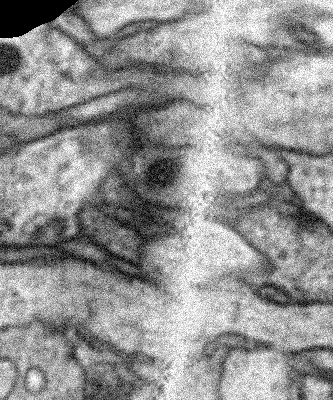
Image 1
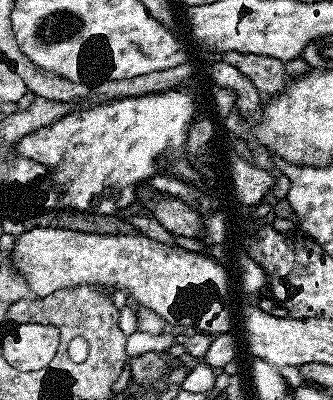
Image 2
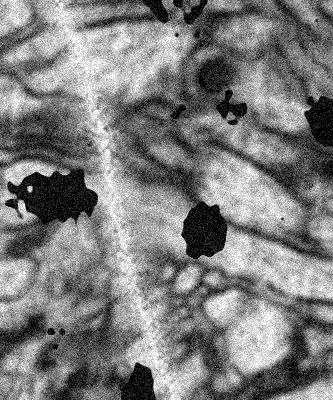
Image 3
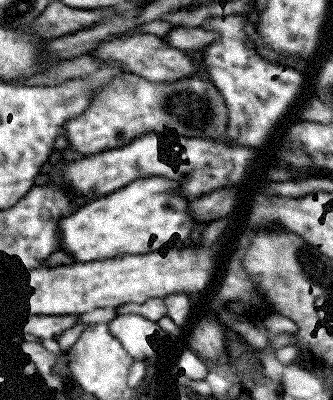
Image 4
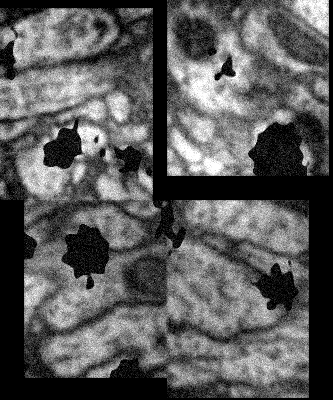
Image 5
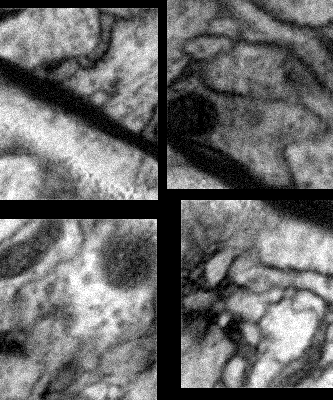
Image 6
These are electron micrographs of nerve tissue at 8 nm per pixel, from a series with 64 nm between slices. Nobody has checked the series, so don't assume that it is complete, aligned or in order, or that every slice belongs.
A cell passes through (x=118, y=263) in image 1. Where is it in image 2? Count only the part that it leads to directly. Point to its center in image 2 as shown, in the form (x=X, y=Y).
(x=191, y=244)

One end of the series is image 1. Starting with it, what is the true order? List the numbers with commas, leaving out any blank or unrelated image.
1, 2, 3, 4, 5, 6

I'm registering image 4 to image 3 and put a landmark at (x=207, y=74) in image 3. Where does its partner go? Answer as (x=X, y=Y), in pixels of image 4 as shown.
(x=204, y=112)

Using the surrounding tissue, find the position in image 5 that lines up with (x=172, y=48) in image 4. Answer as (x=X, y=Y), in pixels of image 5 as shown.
(x=138, y=218)

